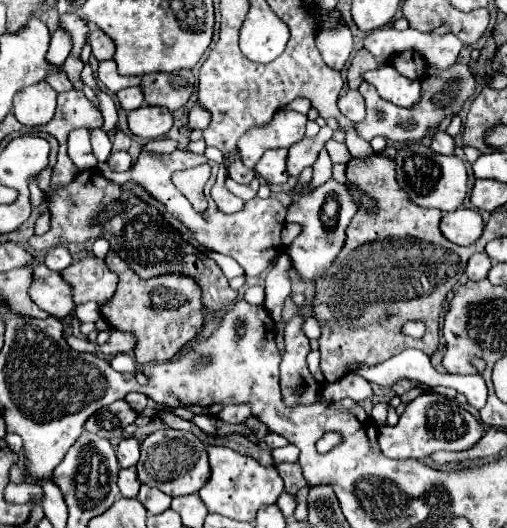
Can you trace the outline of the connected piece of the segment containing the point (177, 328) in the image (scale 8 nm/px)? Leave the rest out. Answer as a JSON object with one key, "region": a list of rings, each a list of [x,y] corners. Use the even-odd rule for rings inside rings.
{"region":[[[109,250],[105,262],[109,270],[119,276],[119,284],[113,298],[99,310],[111,328],[133,332],[137,336],[135,360],[139,364],[171,360],[193,336],[201,332],[207,308],[201,302],[201,288],[193,278],[183,274],[161,274],[151,280],[141,280],[113,250]]]}

